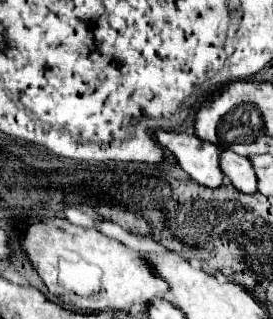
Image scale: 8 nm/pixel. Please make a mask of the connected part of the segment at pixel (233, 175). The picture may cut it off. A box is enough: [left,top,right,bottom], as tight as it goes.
[219,149,257,193]

